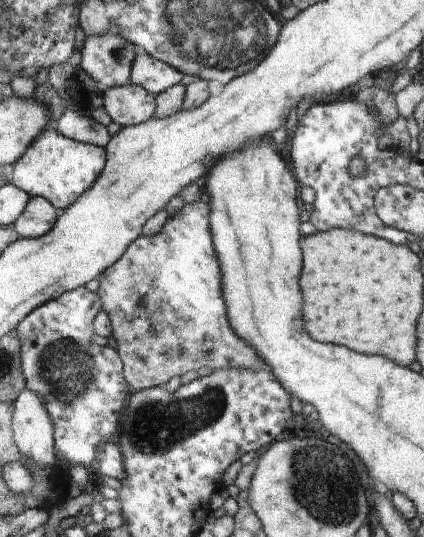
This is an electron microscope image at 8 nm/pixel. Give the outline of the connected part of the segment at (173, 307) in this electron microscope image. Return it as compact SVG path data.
M185 203L177 214L168 217L163 229L153 236L142 234L135 239L125 254L97 277L97 296L101 297L105 314L110 318L112 337L117 341L117 352L124 363L125 380L134 391L163 386L173 376L183 376L189 370L256 369L265 365L256 349L236 335L227 318L209 211L208 203Z

